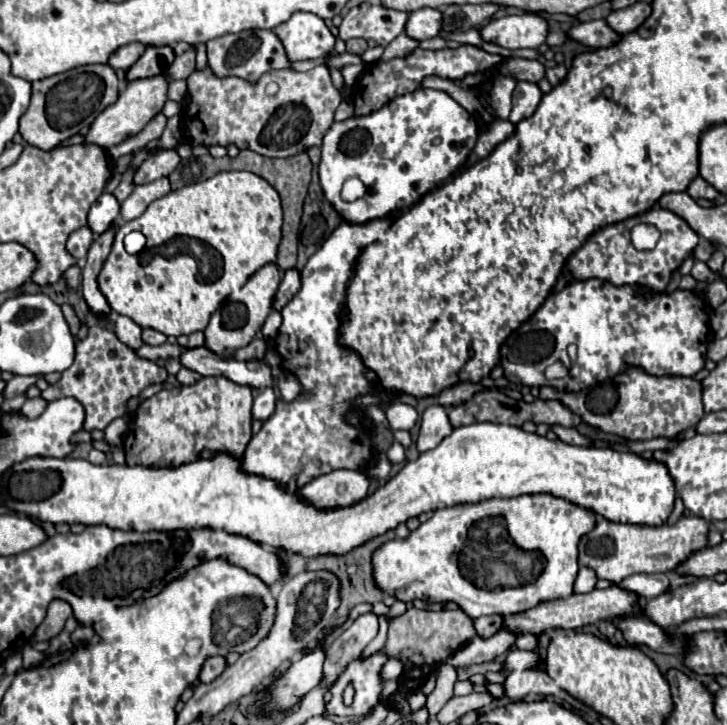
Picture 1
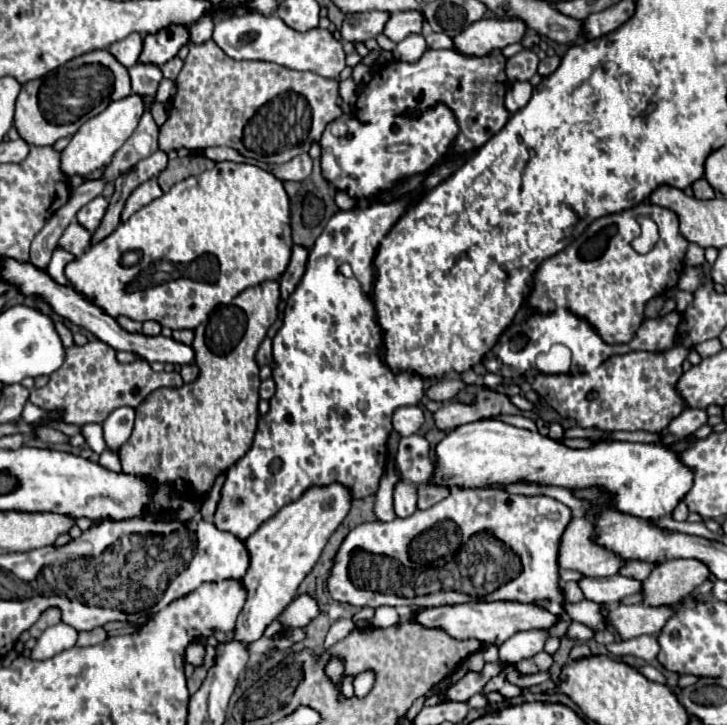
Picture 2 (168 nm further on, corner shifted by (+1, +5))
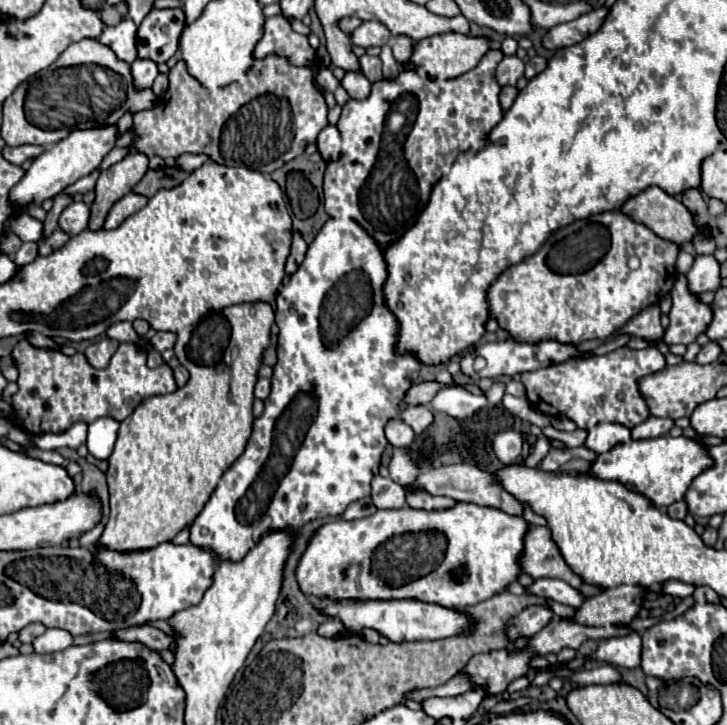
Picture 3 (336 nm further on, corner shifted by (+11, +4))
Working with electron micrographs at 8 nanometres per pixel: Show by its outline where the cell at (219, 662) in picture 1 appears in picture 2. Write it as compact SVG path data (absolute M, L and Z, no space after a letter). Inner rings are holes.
M191 643L187 647L187 661L193 667L201 667L203 665L203 659L205 659L205 647L201 643Z

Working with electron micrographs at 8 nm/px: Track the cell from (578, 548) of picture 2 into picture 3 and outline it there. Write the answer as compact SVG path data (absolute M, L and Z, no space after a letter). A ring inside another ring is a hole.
M547 526L529 528L525 534L525 554L521 554L521 570L531 578L559 578L573 588L581 586L581 578L563 562Z

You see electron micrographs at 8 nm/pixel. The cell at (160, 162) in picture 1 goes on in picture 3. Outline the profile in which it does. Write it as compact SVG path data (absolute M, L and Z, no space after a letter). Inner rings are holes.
M127 154L121 162L103 170L95 184L95 202L91 206L89 230L103 228L103 222L111 210L111 206L121 200L125 194L133 190L133 186L147 172L147 156L145 154Z

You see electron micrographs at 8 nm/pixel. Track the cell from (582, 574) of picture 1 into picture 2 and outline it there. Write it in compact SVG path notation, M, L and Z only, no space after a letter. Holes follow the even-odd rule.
M567 581L563 585L563 591L565 591L565 595L567 595L569 601L581 601L583 599L583 591L579 589L579 583L577 581Z

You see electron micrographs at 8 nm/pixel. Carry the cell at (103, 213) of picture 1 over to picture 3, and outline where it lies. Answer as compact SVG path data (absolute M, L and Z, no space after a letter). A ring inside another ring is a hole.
M85 202L69 204L59 216L59 228L69 236L77 236L79 232L83 232L87 228L87 222L89 222L89 206Z

